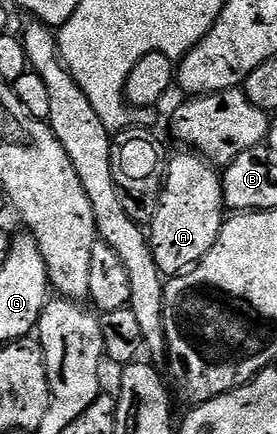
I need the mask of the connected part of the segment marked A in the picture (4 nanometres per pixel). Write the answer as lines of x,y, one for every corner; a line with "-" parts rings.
186,151
190,152
182,152
175,160
173,157
169,161
162,197
158,199
158,209
148,225
150,249
156,258
156,266
166,278
180,276
183,272
190,271
194,265
199,264
204,258
204,254
208,254
208,250
212,250
224,219
222,177
219,169
197,151

